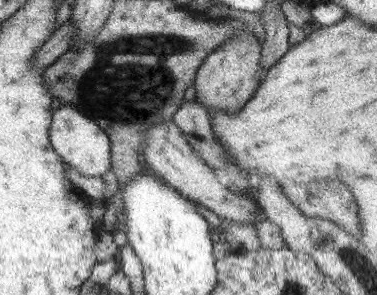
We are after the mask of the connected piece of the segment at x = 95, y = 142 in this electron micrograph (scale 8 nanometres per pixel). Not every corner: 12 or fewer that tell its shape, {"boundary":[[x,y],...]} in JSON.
{"boundary":[[76,106],[53,111],[49,137],[84,176],[111,168],[109,136]]}

